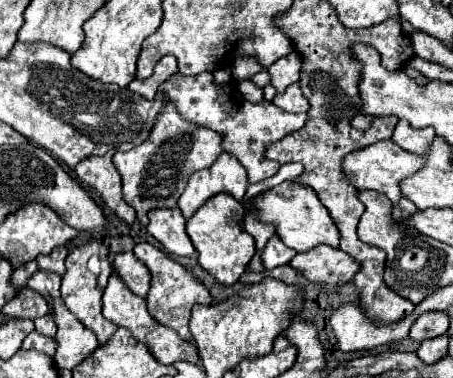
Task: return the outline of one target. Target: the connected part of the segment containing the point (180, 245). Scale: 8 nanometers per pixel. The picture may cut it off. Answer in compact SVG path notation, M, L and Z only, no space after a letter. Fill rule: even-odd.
M152 209L148 211L148 233L172 255L190 257L194 255L194 245L186 233L186 219L180 215L180 209Z

